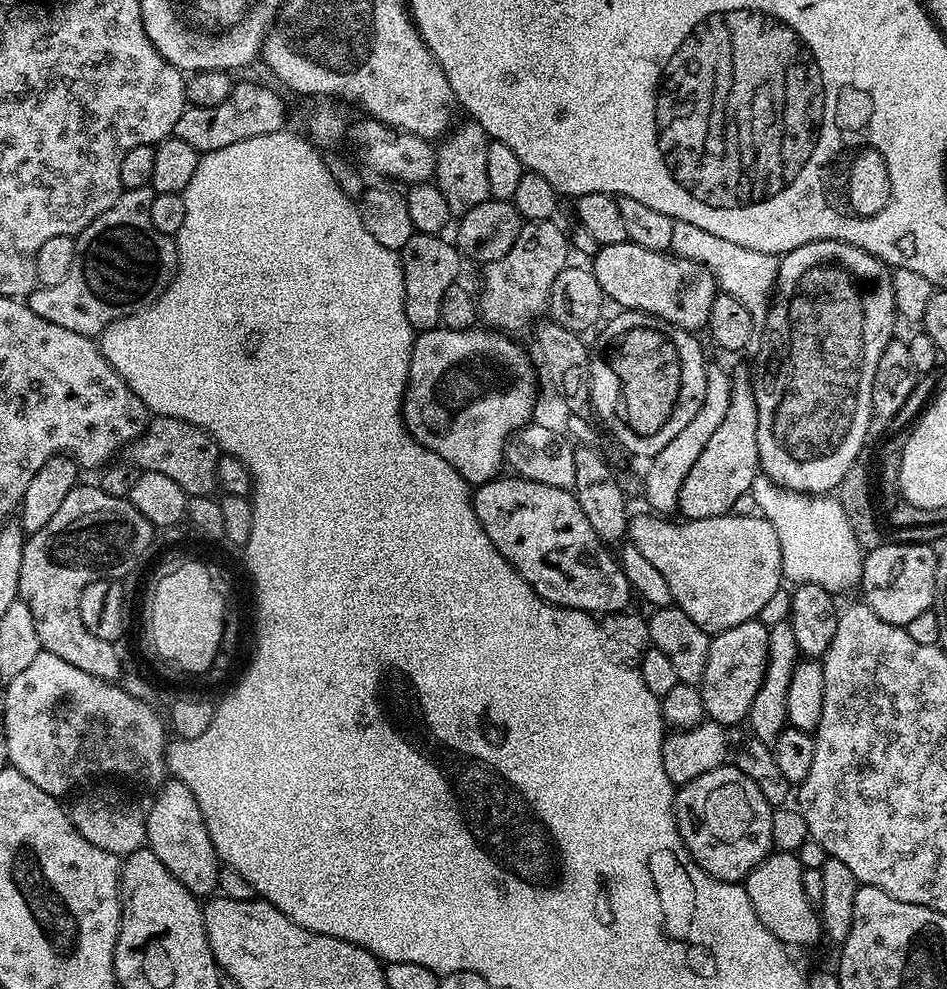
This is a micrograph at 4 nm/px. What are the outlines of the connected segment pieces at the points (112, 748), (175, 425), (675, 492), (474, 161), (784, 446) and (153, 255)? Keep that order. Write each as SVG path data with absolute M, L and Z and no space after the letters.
M41 650L22 674L7 681L6 687L2 723L6 726L6 747L10 749L8 762L30 778L38 790L64 798L71 788L91 776L121 776L136 784L153 786L164 783L164 749L170 743L165 721L162 716L160 721L151 703L131 697L119 683L94 678L94 674L86 674L86 670L78 670L78 666L70 666L70 662L62 662L62 658Z
M156 416L148 424L148 430L133 440L126 449L131 463L154 474L166 474L166 478L178 482L189 496L210 496L217 491L216 475L222 453L216 441L208 432L202 431L190 422L178 418Z
M709 363L706 374L706 395L702 397L702 406L698 406L698 414L690 418L689 424L672 439L667 446L662 446L658 454L647 461L648 473L644 476L644 496L653 513L672 514L678 509L678 498L682 494L682 482L686 482L686 474L698 462L698 454L706 450L706 442L718 431L718 426L730 407L730 390L732 389L732 376L724 368Z
M457 123L439 141L436 148L434 183L442 190L442 198L446 198L446 206L450 206L453 217L456 218L463 216L465 212L490 198L488 195L490 182L486 182L486 150L490 137L481 124L467 123Z
M819 240L798 246L780 256L780 269L776 279L776 290L768 310L767 339L772 339L773 368L764 368L754 376L754 391L758 406L758 454L760 455L760 472L773 480L779 488L789 488L791 492L805 494L828 494L836 490L842 482L843 475L850 468L860 451L866 447L867 424L874 417L871 406L871 387L874 386L874 374L878 367L879 356L889 340L893 339L898 323L895 306L894 286L888 265L874 258L866 250L841 240Z
M151 187L126 188L121 191L120 197L86 230L75 237L76 257L74 266L70 266L70 274L66 282L58 282L58 286L49 288L37 287L26 298L26 303L38 318L46 318L46 322L54 322L54 326L66 326L66 330L74 330L74 334L82 334L89 338L99 337L106 326L110 326L115 320L121 320L127 316L138 314L156 303L170 282L176 276L178 266L178 250L173 237L162 234L154 226L150 218L150 206L154 203L156 193Z

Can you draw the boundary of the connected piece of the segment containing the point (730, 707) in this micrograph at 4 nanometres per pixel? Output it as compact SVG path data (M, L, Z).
M759 618L742 622L742 626L730 626L730 630L722 630L711 637L706 658L706 674L704 681L698 685L701 698L704 699L704 710L709 720L717 724L733 726L739 722L747 721L750 702L758 694L758 688L764 681L764 671L768 661L768 627Z

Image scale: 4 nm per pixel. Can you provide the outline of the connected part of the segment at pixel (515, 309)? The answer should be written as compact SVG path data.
M555 219L527 221L521 227L514 246L510 246L502 258L483 265L484 293L478 296L478 312L485 325L496 330L512 330L508 328L531 325L549 311L548 299L554 278L558 278L562 269L570 264L569 237L556 223Z

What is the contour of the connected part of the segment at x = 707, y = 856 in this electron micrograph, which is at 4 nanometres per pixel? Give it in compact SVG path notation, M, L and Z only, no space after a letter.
M725 762L694 778L694 782L679 785L674 792L674 811L686 850L698 867L715 880L743 882L773 851L771 816L774 809L766 802L766 798L762 798L762 790L758 790L758 786L754 786L754 782L750 782L750 778L746 778L746 774L742 774L742 770L731 763Z

